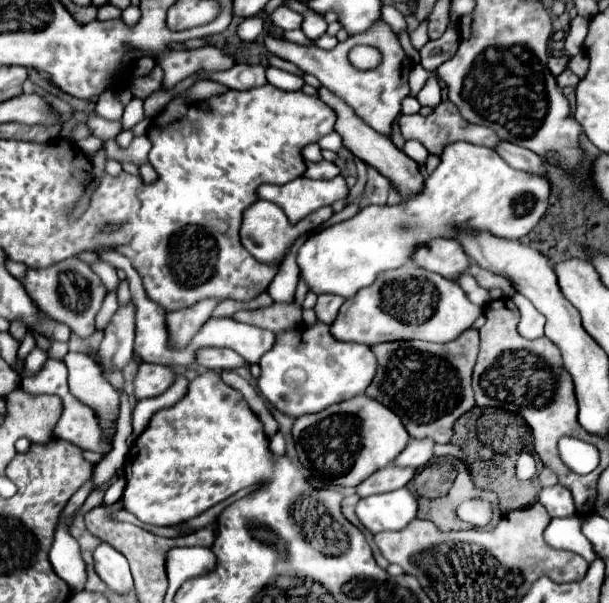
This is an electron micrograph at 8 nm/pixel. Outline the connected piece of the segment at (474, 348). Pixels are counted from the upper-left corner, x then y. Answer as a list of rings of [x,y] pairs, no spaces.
[[[469,327],[455,341],[445,345],[429,341],[401,341],[381,343],[371,349],[377,355],[379,367],[365,395],[385,403],[389,409],[395,409],[411,437],[429,437],[437,443],[449,443],[453,437],[453,423],[475,407],[471,373],[479,351],[477,329]]]

